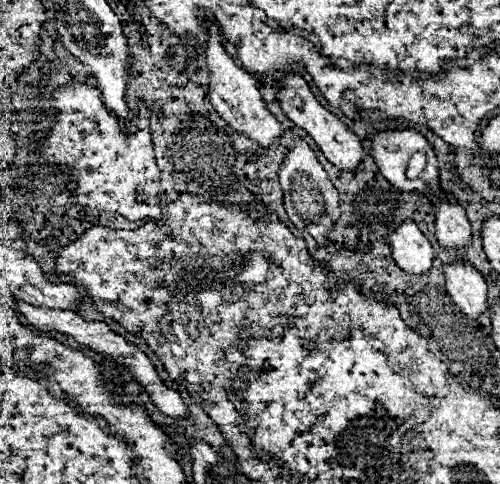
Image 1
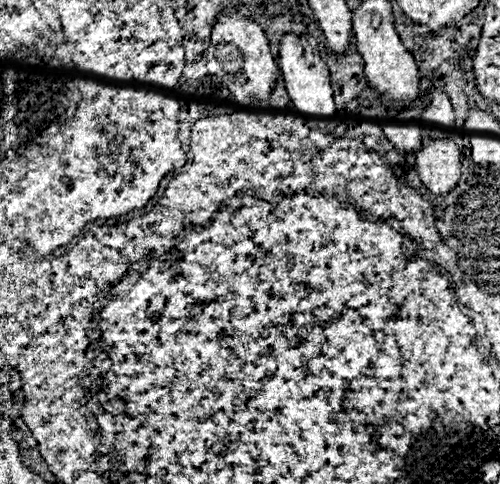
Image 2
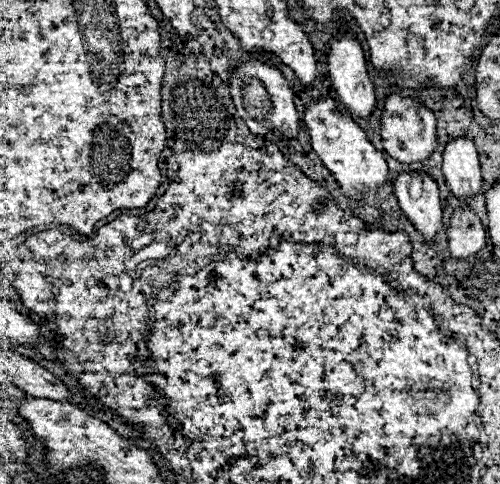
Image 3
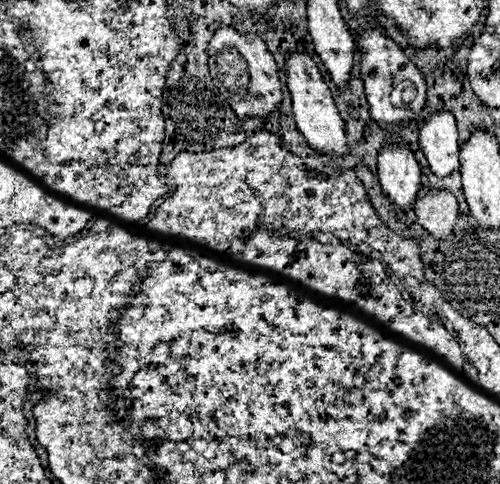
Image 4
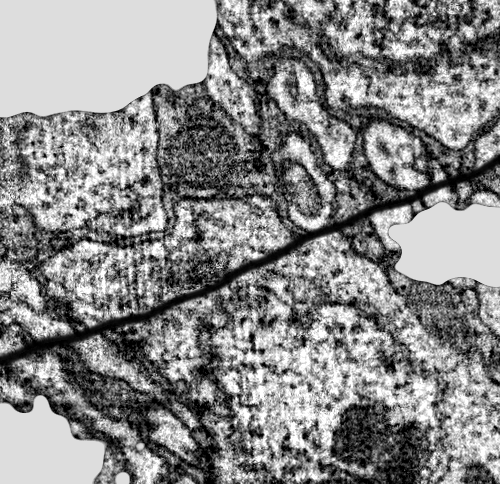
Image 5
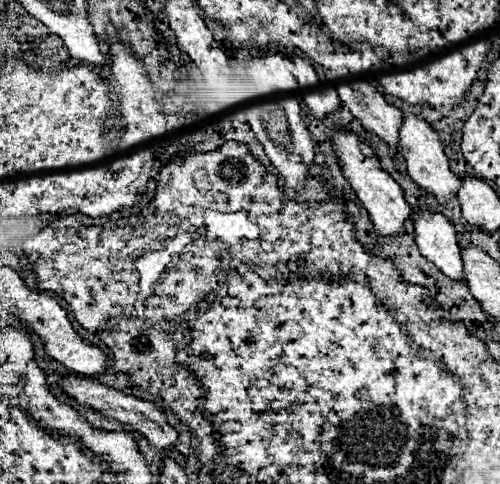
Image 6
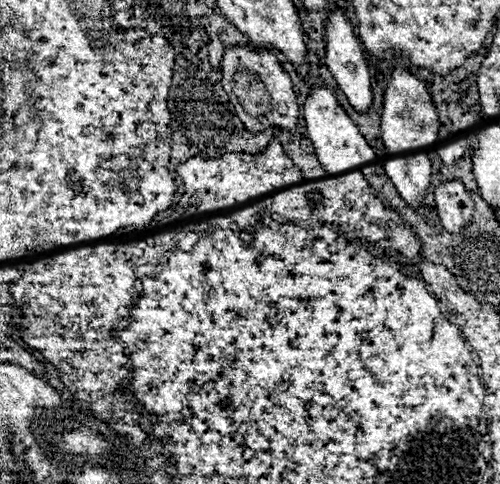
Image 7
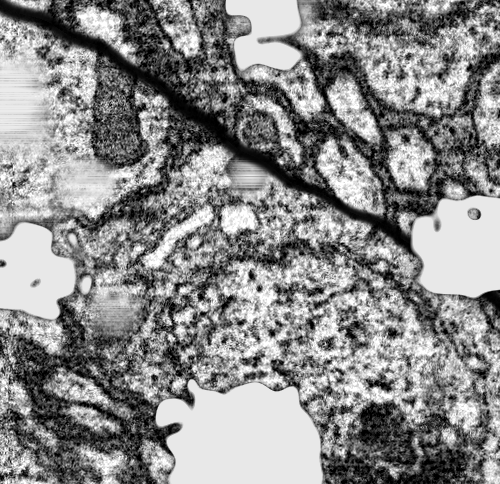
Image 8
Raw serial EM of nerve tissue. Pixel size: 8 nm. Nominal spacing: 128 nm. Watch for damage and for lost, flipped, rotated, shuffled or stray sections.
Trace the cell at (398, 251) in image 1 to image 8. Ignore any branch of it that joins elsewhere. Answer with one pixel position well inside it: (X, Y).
(358, 190)

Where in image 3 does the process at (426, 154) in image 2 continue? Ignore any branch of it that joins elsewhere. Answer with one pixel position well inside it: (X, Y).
(466, 238)

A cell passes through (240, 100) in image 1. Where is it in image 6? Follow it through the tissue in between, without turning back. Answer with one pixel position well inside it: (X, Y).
(193, 38)

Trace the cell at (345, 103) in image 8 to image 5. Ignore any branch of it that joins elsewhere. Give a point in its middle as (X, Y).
(391, 153)

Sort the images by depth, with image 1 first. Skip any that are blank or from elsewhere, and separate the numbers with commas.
1, 5, 6, 8, 3, 7, 4, 2

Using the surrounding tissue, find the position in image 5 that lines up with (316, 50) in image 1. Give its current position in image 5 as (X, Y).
(320, 60)

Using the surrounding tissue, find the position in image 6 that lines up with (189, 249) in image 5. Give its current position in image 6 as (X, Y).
(180, 222)

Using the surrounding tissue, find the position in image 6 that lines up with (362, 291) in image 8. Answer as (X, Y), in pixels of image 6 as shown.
(353, 294)

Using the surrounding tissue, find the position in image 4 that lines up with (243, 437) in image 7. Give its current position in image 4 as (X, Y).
(253, 433)

